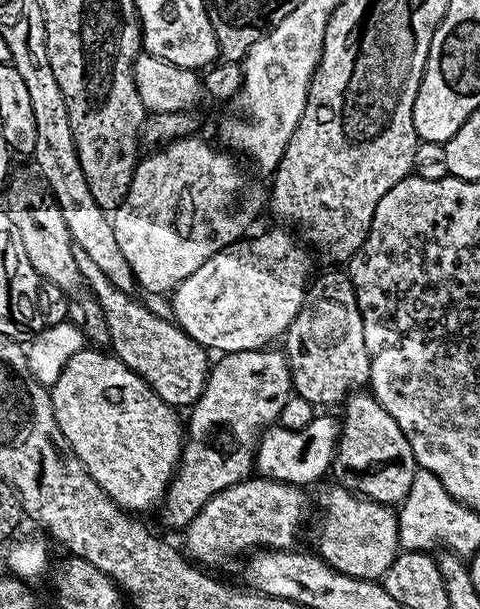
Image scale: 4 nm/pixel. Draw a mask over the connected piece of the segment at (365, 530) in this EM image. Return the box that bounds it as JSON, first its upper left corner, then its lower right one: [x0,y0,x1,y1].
[314,483,401,581]

